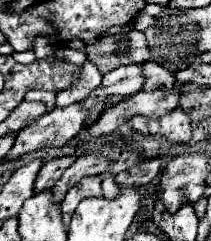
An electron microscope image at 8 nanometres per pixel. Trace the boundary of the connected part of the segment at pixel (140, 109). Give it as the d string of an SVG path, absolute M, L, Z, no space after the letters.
M176 83L172 89L158 87L154 91L138 91L132 97L122 99L120 103L108 107L100 119L90 125L84 133L78 135L78 141L90 141L92 137L102 137L112 133L122 121L128 121L132 115L146 115L146 117L162 117L178 107L182 93L182 83Z

